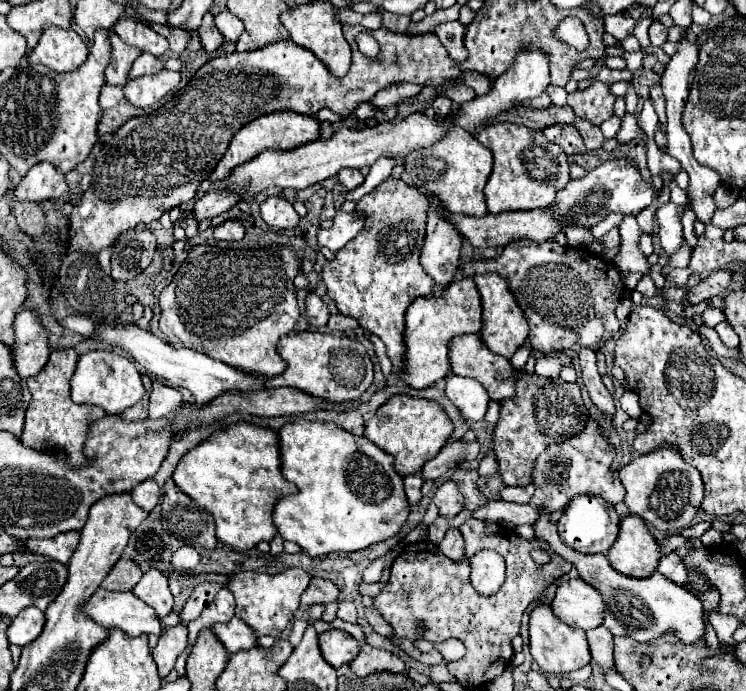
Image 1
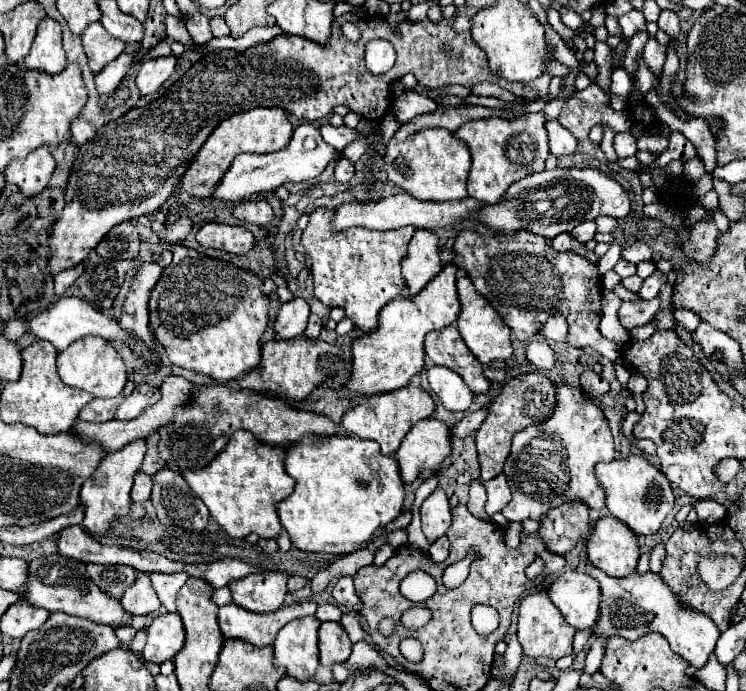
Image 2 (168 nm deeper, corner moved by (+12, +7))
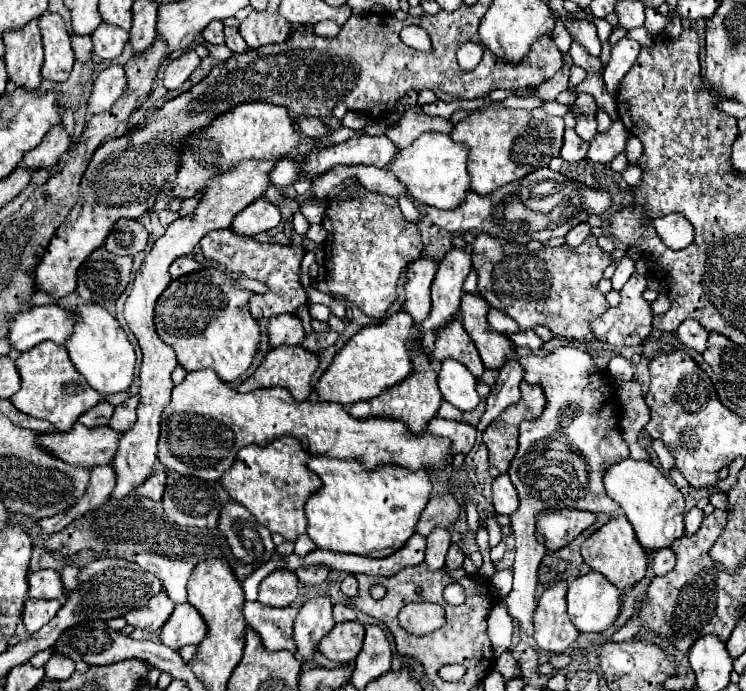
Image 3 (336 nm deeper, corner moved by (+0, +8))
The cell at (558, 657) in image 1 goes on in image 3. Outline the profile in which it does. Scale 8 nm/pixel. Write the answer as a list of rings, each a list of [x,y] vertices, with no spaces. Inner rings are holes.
[[[556,582],[548,586],[538,598],[534,610],[534,640],[540,650],[546,652],[564,652],[576,638],[578,630],[568,618],[566,612],[566,582]]]

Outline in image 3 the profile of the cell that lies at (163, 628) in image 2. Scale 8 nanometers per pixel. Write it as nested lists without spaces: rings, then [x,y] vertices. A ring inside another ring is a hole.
[[[178,604],[160,630],[160,642],[174,650],[186,644],[200,644],[208,634],[204,618],[192,604]]]

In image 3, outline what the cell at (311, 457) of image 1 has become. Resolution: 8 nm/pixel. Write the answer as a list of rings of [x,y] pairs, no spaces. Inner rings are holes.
[[[312,456],[308,468],[324,482],[324,486],[306,502],[308,536],[322,550],[338,548],[334,552],[368,558],[386,558],[394,554],[414,534],[432,492],[432,482],[424,470],[410,472],[406,468],[380,466],[374,472],[366,472],[356,460],[326,456]]]

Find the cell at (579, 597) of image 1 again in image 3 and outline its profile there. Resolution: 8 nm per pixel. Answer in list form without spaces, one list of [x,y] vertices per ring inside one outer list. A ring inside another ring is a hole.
[[[588,572],[576,578],[568,588],[568,616],[580,632],[600,634],[608,630],[620,616],[620,596],[622,592],[616,586],[612,586],[600,572]]]

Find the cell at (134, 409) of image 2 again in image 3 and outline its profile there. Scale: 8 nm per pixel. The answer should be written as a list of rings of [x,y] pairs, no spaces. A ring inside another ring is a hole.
[[[132,396],[124,404],[116,406],[108,426],[112,426],[112,430],[116,430],[120,434],[126,432],[128,428],[132,428],[132,424],[136,422],[136,406],[138,406],[138,396]]]

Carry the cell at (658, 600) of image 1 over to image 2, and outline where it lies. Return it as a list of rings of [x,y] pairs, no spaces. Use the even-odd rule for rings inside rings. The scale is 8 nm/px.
[[[586,563],[586,571],[590,577],[594,577],[600,583],[600,615],[596,621],[596,637],[626,637],[626,639],[640,639],[650,631],[656,631],[664,635],[670,643],[670,647],[682,655],[690,665],[702,667],[708,661],[708,655],[714,651],[716,641],[720,637],[720,631],[712,623],[710,617],[704,617],[704,613],[696,613],[694,609],[688,609],[688,605],[680,603],[676,593],[664,585],[664,577],[660,573],[632,573],[628,577],[616,579],[594,567],[592,563]]]

